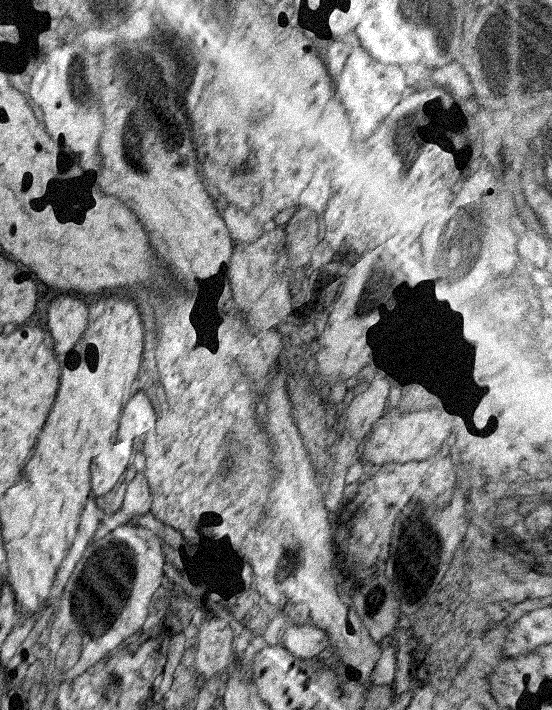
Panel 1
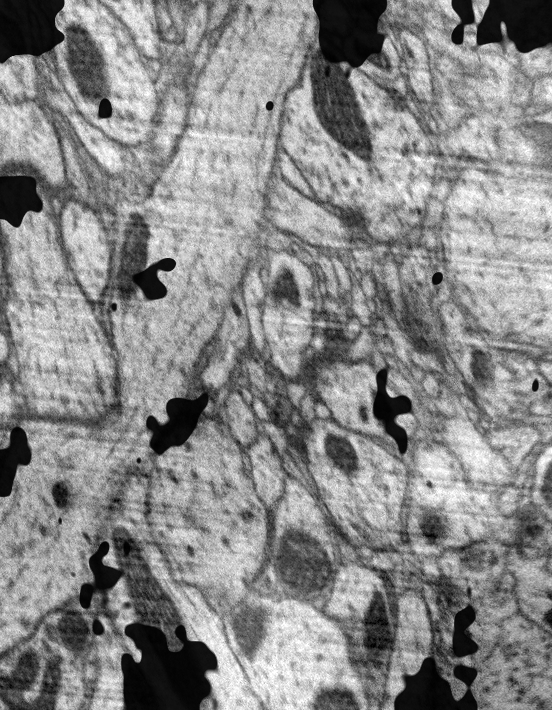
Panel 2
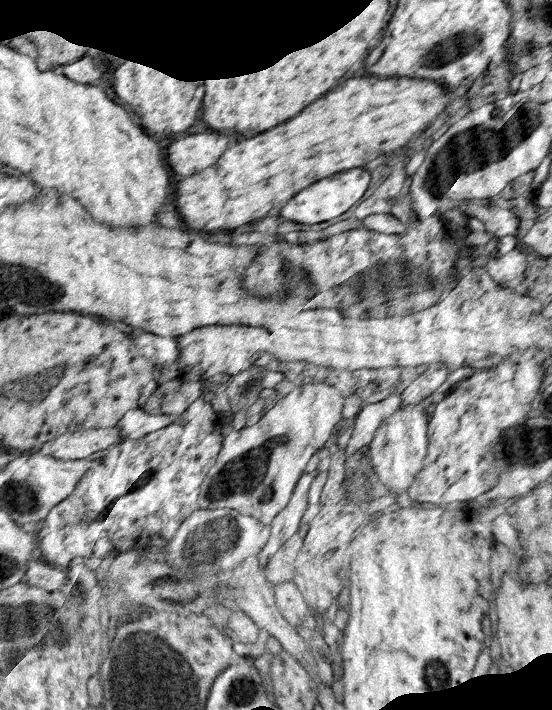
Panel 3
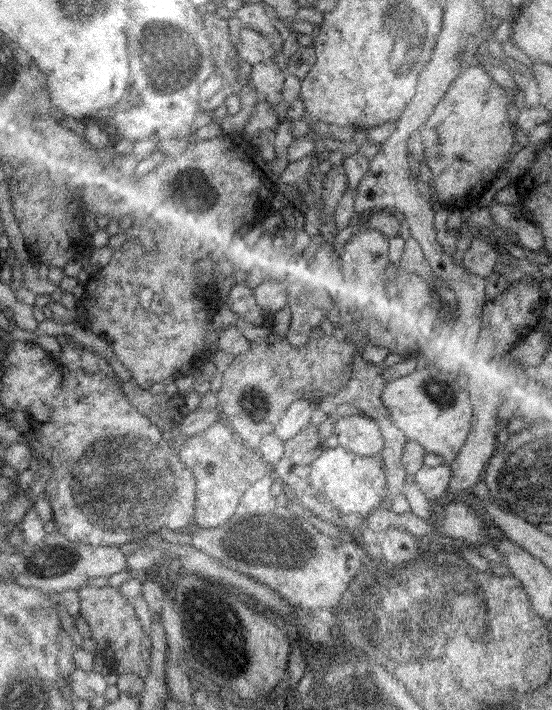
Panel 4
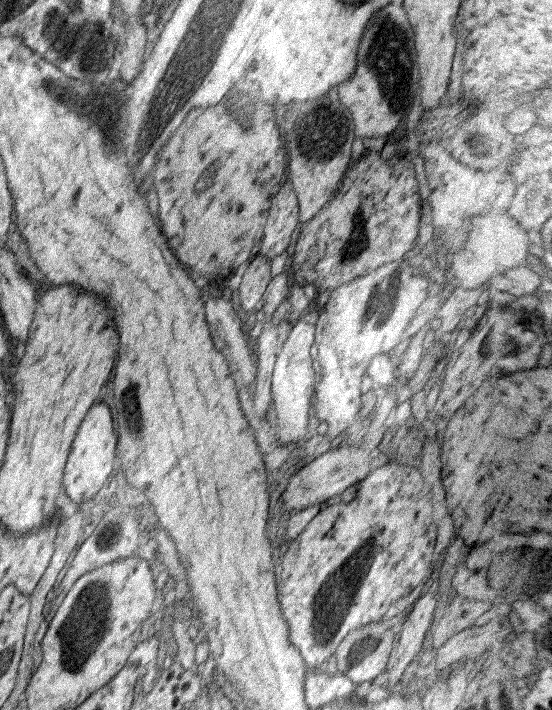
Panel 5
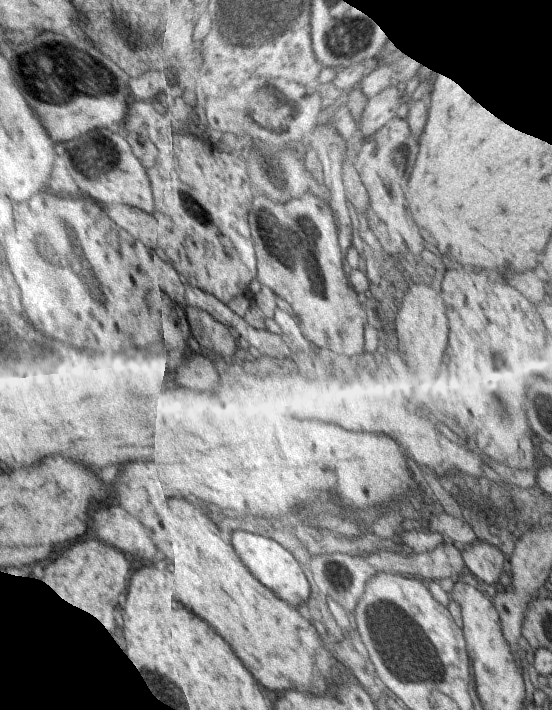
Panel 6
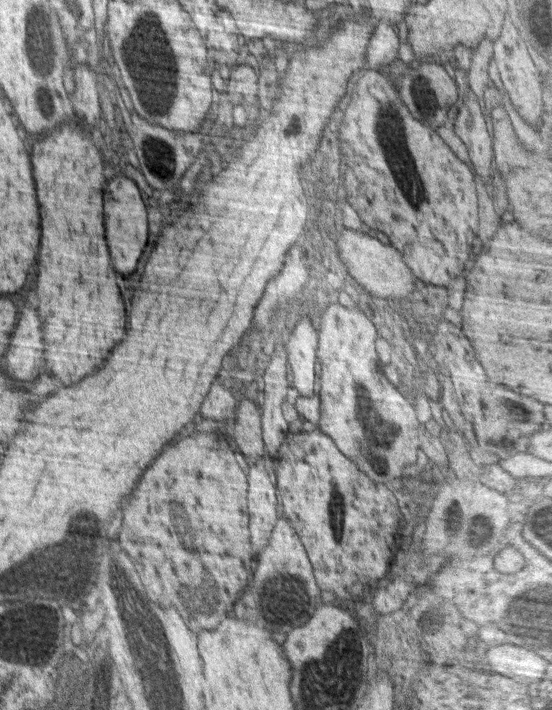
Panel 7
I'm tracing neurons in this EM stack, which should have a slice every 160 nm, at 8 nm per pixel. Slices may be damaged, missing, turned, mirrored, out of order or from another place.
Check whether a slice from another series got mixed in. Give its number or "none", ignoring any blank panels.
4

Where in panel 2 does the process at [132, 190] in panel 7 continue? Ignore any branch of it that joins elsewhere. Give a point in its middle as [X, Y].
[84, 238]

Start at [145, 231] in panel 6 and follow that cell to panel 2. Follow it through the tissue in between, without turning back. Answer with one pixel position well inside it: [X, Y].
[266, 471]

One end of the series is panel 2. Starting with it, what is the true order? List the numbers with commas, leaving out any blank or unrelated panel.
2, 5, 7, 6, 3, 1

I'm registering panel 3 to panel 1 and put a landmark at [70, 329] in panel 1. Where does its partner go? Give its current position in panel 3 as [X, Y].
[209, 165]

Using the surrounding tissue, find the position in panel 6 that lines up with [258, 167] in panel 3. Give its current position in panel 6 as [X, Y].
[201, 566]

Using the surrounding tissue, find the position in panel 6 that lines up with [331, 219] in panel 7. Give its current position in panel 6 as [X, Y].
[404, 417]

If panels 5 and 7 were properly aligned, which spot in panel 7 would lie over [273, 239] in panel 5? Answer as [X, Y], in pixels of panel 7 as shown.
[251, 468]

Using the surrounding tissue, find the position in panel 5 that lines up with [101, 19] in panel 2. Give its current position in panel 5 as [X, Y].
[85, 683]

